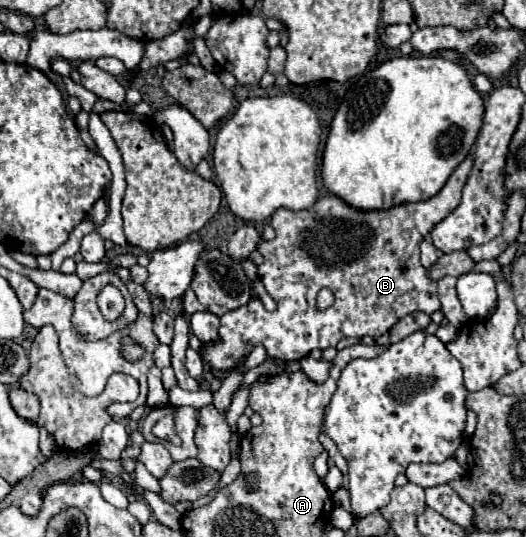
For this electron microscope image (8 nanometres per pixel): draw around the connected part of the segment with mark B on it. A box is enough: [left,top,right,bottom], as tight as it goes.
[200,152,474,370]

